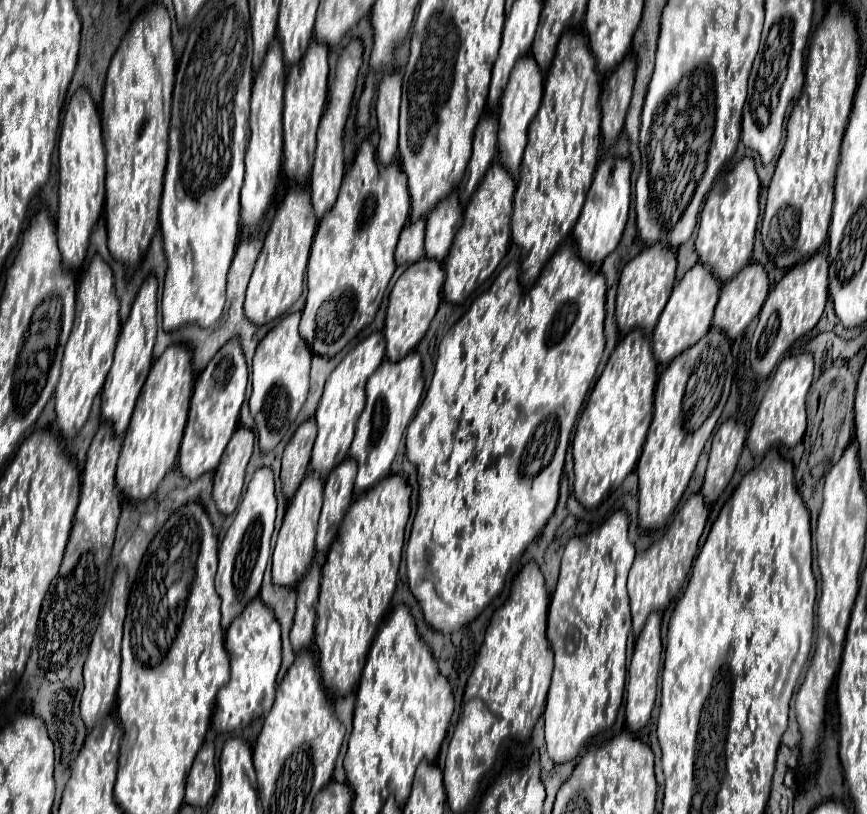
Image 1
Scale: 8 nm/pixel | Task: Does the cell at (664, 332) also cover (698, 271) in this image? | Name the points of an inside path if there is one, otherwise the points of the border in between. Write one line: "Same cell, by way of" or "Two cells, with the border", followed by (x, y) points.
Same cell, by way of (678, 324)

